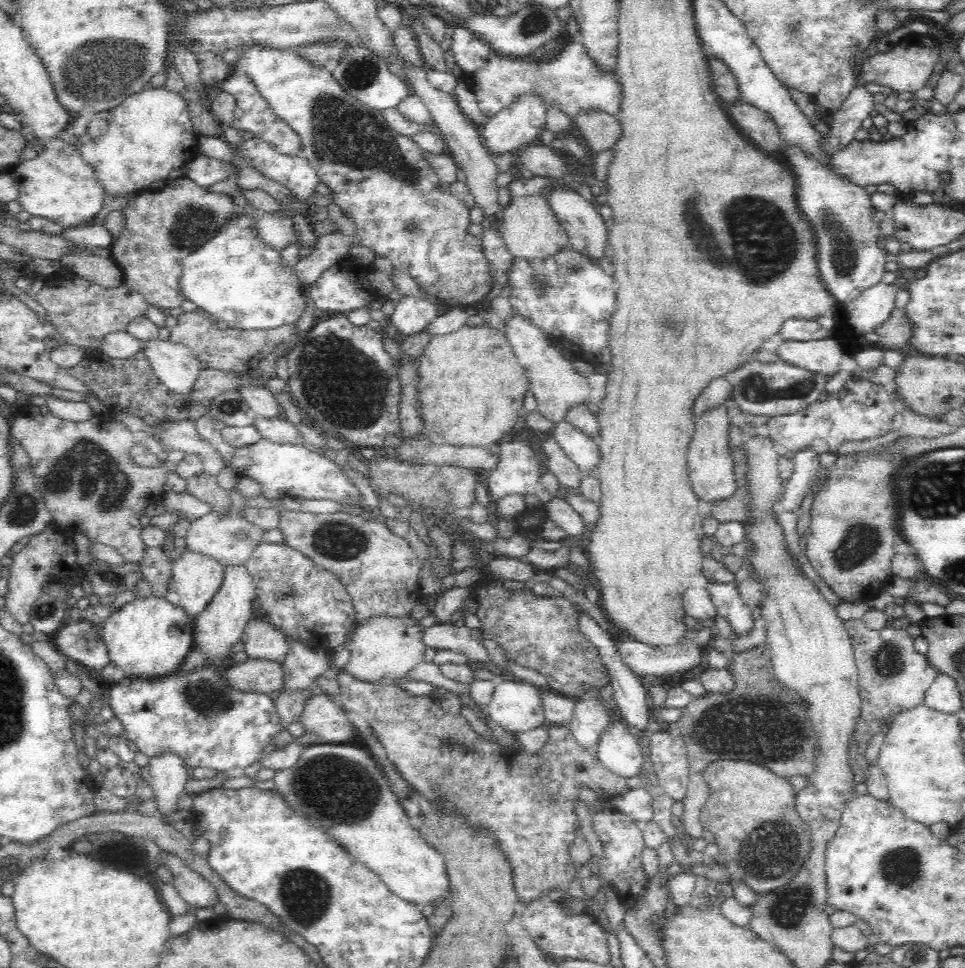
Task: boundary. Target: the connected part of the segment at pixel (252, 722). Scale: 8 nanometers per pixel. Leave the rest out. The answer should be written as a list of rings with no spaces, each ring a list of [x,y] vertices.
[[[203,666],[185,672],[181,668],[165,677],[124,679],[120,676],[107,686],[109,689],[109,705],[113,716],[118,718],[125,730],[125,736],[132,740],[138,750],[150,758],[158,751],[171,750],[177,754],[187,767],[208,768],[225,773],[232,768],[246,768],[258,762],[264,756],[262,750],[273,744],[272,739],[282,732],[282,721],[276,712],[275,700],[268,694],[254,691],[238,691],[224,679],[224,670]]]

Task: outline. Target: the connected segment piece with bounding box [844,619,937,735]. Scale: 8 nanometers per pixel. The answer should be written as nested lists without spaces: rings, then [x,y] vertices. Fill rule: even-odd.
[[[861,619],[848,620],[844,626],[851,638],[857,666],[861,718],[870,726],[870,734],[885,734],[898,713],[923,704],[926,691],[936,678],[936,669],[930,666],[926,655],[914,649],[915,638],[906,629],[870,630]]]

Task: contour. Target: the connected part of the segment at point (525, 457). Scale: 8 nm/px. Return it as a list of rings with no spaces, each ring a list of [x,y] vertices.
[[[516,435],[511,441],[501,442],[500,447],[498,467],[490,472],[490,478],[488,478],[488,484],[486,484],[490,499],[497,501],[502,496],[508,496],[508,494],[532,494],[538,497],[544,505],[550,502],[553,496],[542,487],[539,462],[536,459],[535,449],[532,449],[532,445],[530,445],[530,438]]]

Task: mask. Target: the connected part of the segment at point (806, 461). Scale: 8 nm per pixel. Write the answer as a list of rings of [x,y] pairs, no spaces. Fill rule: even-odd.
[[[803,448],[788,457],[788,463],[793,465],[794,473],[785,481],[784,492],[773,508],[776,514],[795,512],[802,504],[802,500],[808,496],[821,469],[818,456],[814,450]]]

